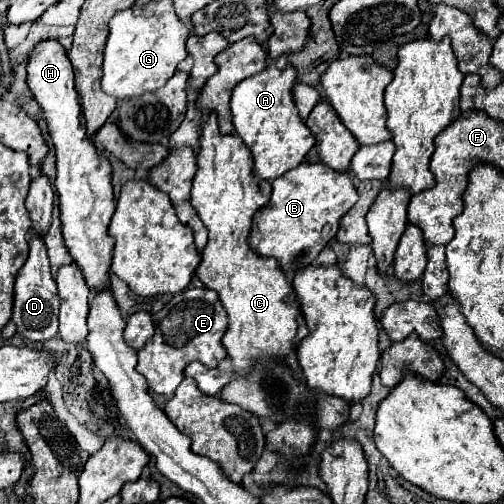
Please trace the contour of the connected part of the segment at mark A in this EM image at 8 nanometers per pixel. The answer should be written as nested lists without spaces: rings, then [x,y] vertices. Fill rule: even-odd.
[[[270,65],[258,75],[252,75],[238,83],[238,87],[232,93],[230,107],[234,115],[232,119],[234,129],[242,137],[246,147],[252,151],[254,157],[252,173],[266,181],[274,181],[286,171],[298,167],[304,161],[306,153],[316,143],[314,135],[300,119],[298,109],[292,101],[294,83],[296,83],[294,67],[286,67],[284,71],[280,71],[274,65]]]

